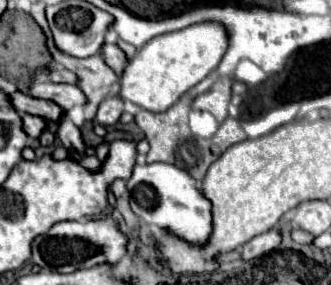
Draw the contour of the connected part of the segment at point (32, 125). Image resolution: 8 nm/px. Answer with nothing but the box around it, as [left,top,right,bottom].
[23,115,45,137]

